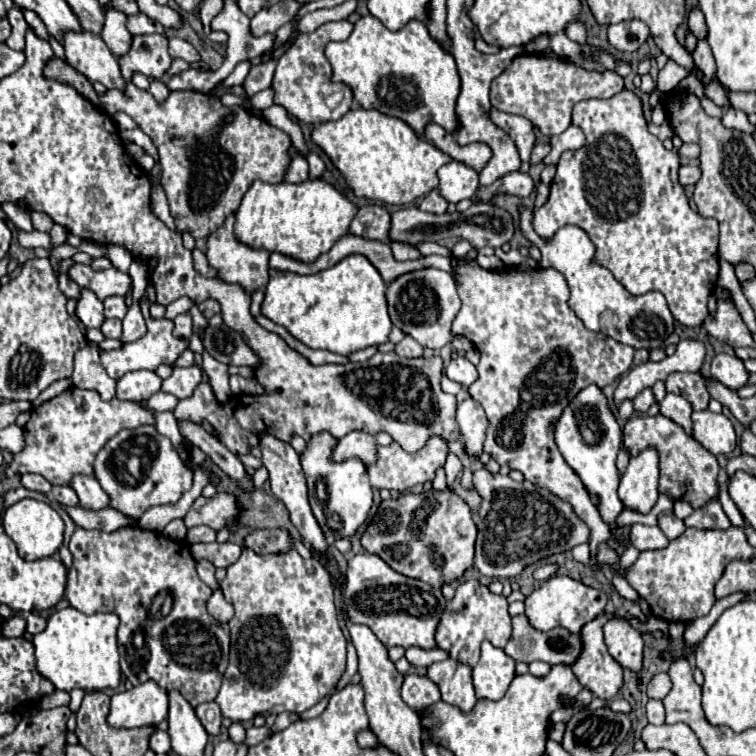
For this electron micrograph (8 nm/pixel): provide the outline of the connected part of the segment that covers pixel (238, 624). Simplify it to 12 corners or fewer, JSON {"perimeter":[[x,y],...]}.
{"perimeter":[[244,548],[222,716],[302,714],[346,638],[328,570]]}

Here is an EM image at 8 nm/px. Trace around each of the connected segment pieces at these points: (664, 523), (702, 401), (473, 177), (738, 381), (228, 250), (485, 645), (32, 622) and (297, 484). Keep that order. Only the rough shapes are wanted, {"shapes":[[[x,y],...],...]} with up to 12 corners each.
{"shapes":[[[674,514],[658,518],[658,526],[668,540],[686,530],[684,522]],[[672,372],[666,392],[680,394],[694,410],[708,408],[700,372]],[[462,162],[438,170],[440,194],[448,202],[472,198],[478,172]],[[732,354],[714,356],[714,380],[738,390],[748,382],[744,362]],[[234,214],[208,236],[222,280],[246,292],[268,284],[270,252],[234,236]],[[482,642],[472,670],[478,700],[500,700],[516,660]],[[38,612],[26,614],[28,632],[36,634],[46,628],[46,620]],[[260,438],[272,494],[320,554],[326,540],[312,516],[298,452]]]}

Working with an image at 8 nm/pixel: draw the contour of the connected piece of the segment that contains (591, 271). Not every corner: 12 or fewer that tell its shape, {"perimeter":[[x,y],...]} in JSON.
{"perimeter":[[520,204],[542,268],[564,274],[588,330],[660,348],[674,318],[660,292],[632,296],[578,226],[550,240]]}

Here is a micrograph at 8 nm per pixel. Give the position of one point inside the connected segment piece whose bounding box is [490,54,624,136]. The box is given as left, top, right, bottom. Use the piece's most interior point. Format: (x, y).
(543, 89)

